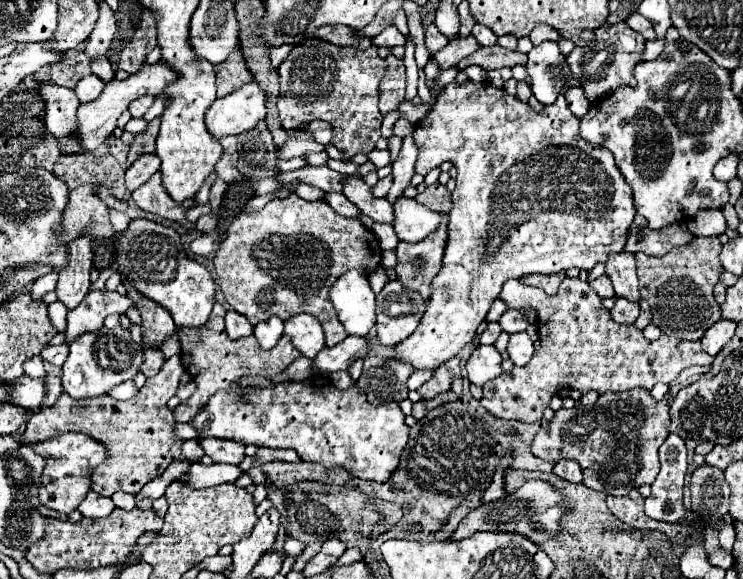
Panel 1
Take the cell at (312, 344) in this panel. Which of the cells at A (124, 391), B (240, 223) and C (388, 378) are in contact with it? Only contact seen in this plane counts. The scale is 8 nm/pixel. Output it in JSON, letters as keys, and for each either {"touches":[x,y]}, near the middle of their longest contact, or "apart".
{"A":"apart","B":{"touches":[316,319]},"C":"apart"}

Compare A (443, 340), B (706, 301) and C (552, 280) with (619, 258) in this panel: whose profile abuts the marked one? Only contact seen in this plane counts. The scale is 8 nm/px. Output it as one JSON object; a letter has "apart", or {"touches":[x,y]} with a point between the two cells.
{"A":{"touches":[612,252]},"B":{"touches":[637,277]},"C":"apart"}

